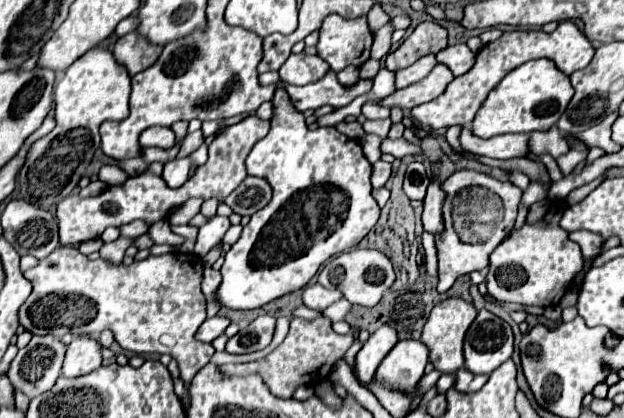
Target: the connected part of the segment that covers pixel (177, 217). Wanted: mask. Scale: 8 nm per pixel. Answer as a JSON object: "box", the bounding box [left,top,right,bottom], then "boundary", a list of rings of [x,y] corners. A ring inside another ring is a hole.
{"box":[169,198,203,226],"boundary":[[[193,198],[193,200],[187,200],[177,212],[173,212],[171,216],[169,216],[169,222],[173,224],[173,226],[179,226],[179,224],[189,224],[189,220],[199,212],[199,208],[201,208],[201,204],[203,204],[203,200],[201,198]]]}

